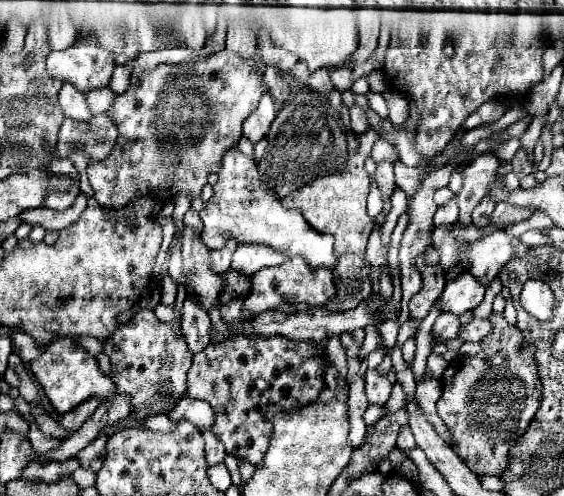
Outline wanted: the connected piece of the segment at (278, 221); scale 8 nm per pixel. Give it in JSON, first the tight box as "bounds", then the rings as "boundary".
{"bounds":[200,146,337,268],"boundary":[[[236,146],[224,154],[218,182],[214,186],[214,196],[210,204],[200,212],[204,220],[202,240],[210,250],[222,248],[228,240],[238,240],[240,244],[264,244],[274,250],[286,252],[288,256],[302,256],[310,266],[328,266],[334,268],[337,258],[334,256],[334,237],[316,232],[298,210],[288,210],[282,206],[274,194],[268,194],[262,186],[254,160],[244,156]]]}

